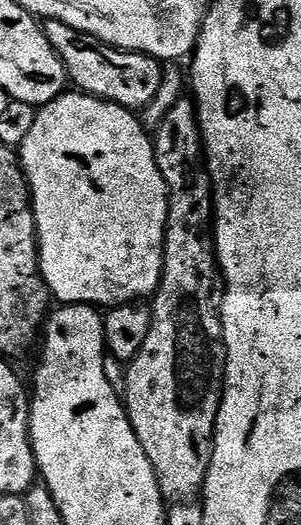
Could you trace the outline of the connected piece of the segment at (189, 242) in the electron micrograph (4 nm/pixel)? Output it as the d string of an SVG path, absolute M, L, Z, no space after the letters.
M182 97L154 131L158 169L168 186L168 229L164 238L164 276L151 300L152 325L146 345L126 367L122 398L134 433L158 477L160 492L168 501L188 501L201 494L212 460L216 418L224 399L224 370L228 350L224 344L224 321L213 289L218 276L214 238L212 179L208 175L204 140L195 102Z

